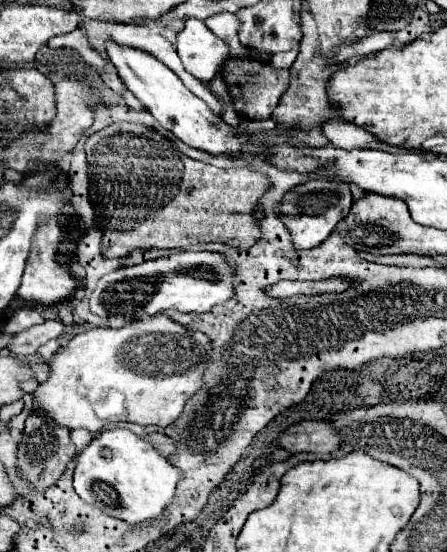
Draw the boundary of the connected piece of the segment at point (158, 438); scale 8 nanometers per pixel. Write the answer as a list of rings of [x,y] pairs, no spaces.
[[[149,434],[147,440],[153,442],[153,446],[159,450],[159,454],[163,454],[165,458],[175,454],[175,442],[171,442],[171,438],[167,438],[165,434]]]

